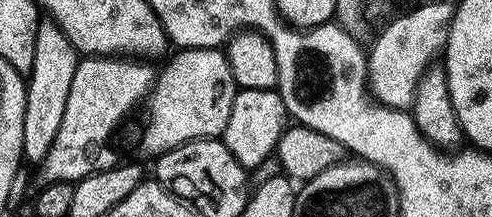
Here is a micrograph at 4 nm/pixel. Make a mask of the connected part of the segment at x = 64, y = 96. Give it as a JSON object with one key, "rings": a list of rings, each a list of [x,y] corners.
{"rings":[[[50,19],[40,20],[37,27],[37,44],[33,50],[33,67],[26,78],[27,98],[25,99],[25,127],[23,128],[23,161],[38,163],[49,155],[53,139],[65,116],[65,103],[69,99],[69,86],[77,71],[81,57],[75,52],[73,43],[59,29],[59,24]]]}

